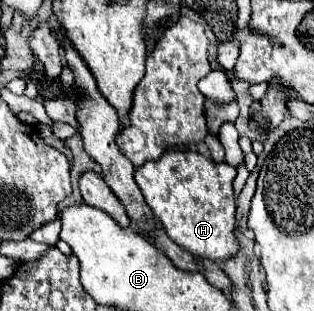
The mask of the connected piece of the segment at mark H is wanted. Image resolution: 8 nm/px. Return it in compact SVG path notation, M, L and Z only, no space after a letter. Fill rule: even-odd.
M166 151L158 161L148 161L138 167L134 177L154 217L174 243L212 261L226 261L226 257L232 257L238 251L234 239L234 167L216 163L196 151Z

